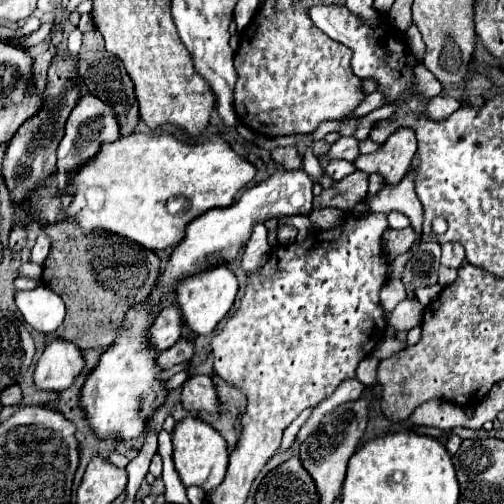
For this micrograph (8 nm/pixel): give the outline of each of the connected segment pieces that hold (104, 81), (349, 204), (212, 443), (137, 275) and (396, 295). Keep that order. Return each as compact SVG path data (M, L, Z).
M94 29L94 31L84 33L82 49L80 49L80 53L78 53L78 59L80 59L80 77L84 79L86 87L88 87L94 95L98 95L100 99L110 101L110 103L114 105L114 109L116 109L116 113L118 113L118 117L120 117L120 127L122 127L120 133L122 133L122 135L130 135L130 133L134 131L138 119L140 119L140 115L138 115L138 101L136 101L136 97L134 97L134 83L132 83L132 79L128 77L128 73L126 73L122 61L120 61L116 55L112 55L112 53L108 53L108 51L104 49L104 41L102 41L100 31Z
M356 169L352 175L338 181L332 189L324 189L322 195L314 197L314 207L316 209L338 207L350 211L356 205L356 201L366 197L366 189L368 189L368 173Z
M196 417L182 419L172 433L172 445L174 445L174 465L184 487L200 487L204 493L210 493L224 481L228 465L226 441L210 425Z
M72 221L48 225L46 235L52 239L52 247L44 261L42 283L66 303L66 319L56 331L58 337L76 343L80 349L102 349L110 345L114 341L112 325L124 319L128 305L138 303L150 293L160 275L158 255L122 237L116 237L118 241L90 241L88 237L100 233L80 233Z
M392 279L382 287L380 303L382 303L384 311L392 311L402 299L406 299L406 291L398 289L398 287L402 287L402 283L400 281L392 281Z

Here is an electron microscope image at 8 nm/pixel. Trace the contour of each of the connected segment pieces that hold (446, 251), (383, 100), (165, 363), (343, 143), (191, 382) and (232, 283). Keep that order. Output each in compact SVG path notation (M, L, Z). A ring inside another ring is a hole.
M444 243L442 245L442 261L444 267L458 269L464 263L464 247L460 243Z
M374 91L364 99L364 103L358 105L358 109L356 109L356 113L352 113L352 117L364 117L384 105L388 105L388 97L384 97L384 93L380 93L380 91Z
M180 339L176 345L172 345L170 349L162 351L162 353L158 355L158 365L160 365L162 369L170 369L170 367L176 365L176 363L182 363L182 361L192 359L194 353L196 353L194 341L184 341L184 339Z
M340 137L330 151L326 153L328 157L338 157L338 159L346 159L346 161L356 161L356 157L360 157L360 139L356 137Z
M192 375L182 387L182 407L190 413L220 413L220 399L214 379L208 375Z
M220 265L218 269L212 269L212 271L182 279L180 285L176 287L176 301L178 301L180 309L182 309L186 325L196 335L204 335L204 337L212 335L216 325L228 315L228 311L234 307L236 295L238 295L238 279L224 265Z

